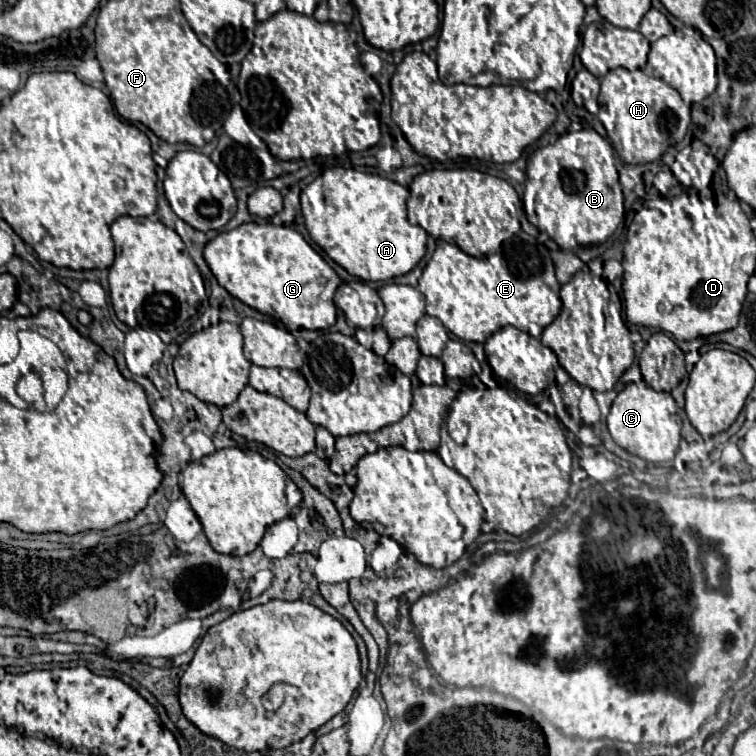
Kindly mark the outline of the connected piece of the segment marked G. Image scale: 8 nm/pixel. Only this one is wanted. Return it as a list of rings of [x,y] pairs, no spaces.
[[[243,223],[211,239],[205,245],[205,261],[219,285],[233,297],[281,321],[285,327],[323,331],[335,325],[337,307],[333,305],[333,295],[341,279],[303,235],[289,227]]]

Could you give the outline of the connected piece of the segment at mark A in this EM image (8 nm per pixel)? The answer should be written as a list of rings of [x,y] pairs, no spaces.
[[[327,169],[301,193],[305,227],[311,239],[353,277],[387,281],[409,273],[425,255],[427,233],[407,221],[409,189],[379,175],[355,169]]]

